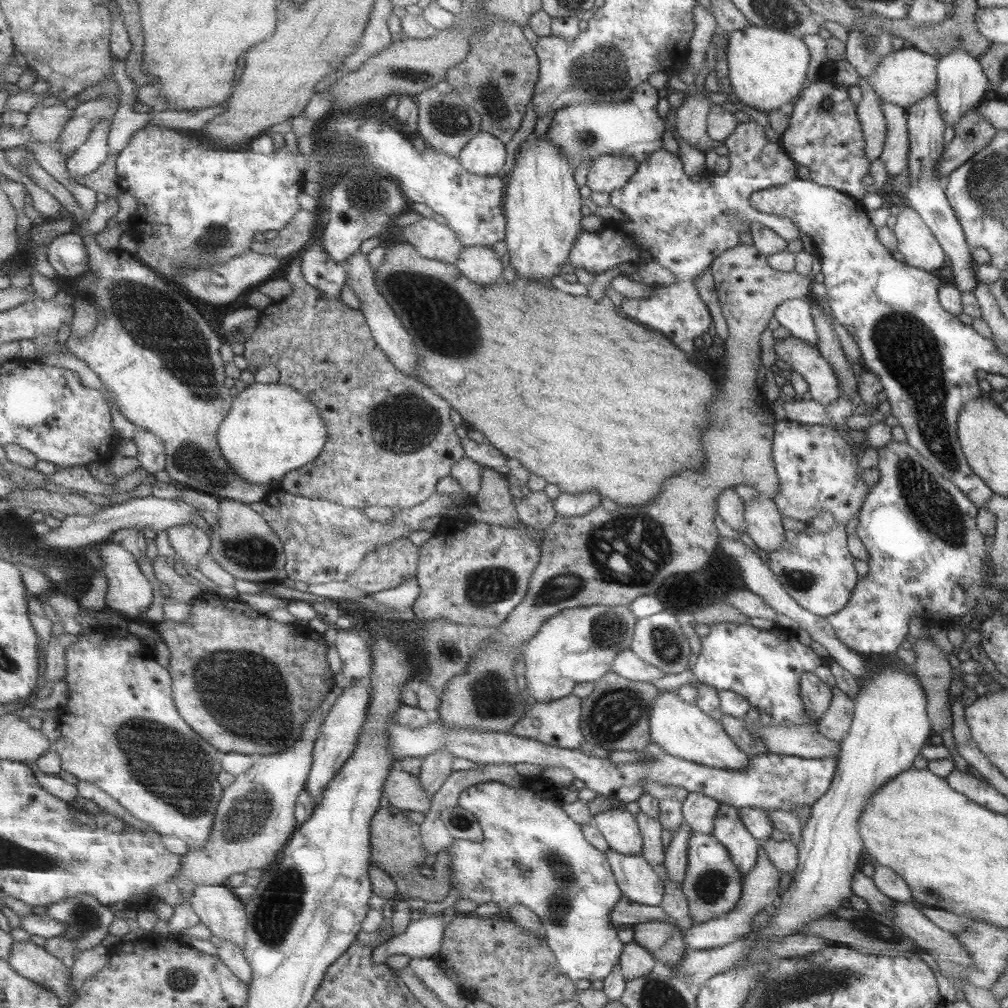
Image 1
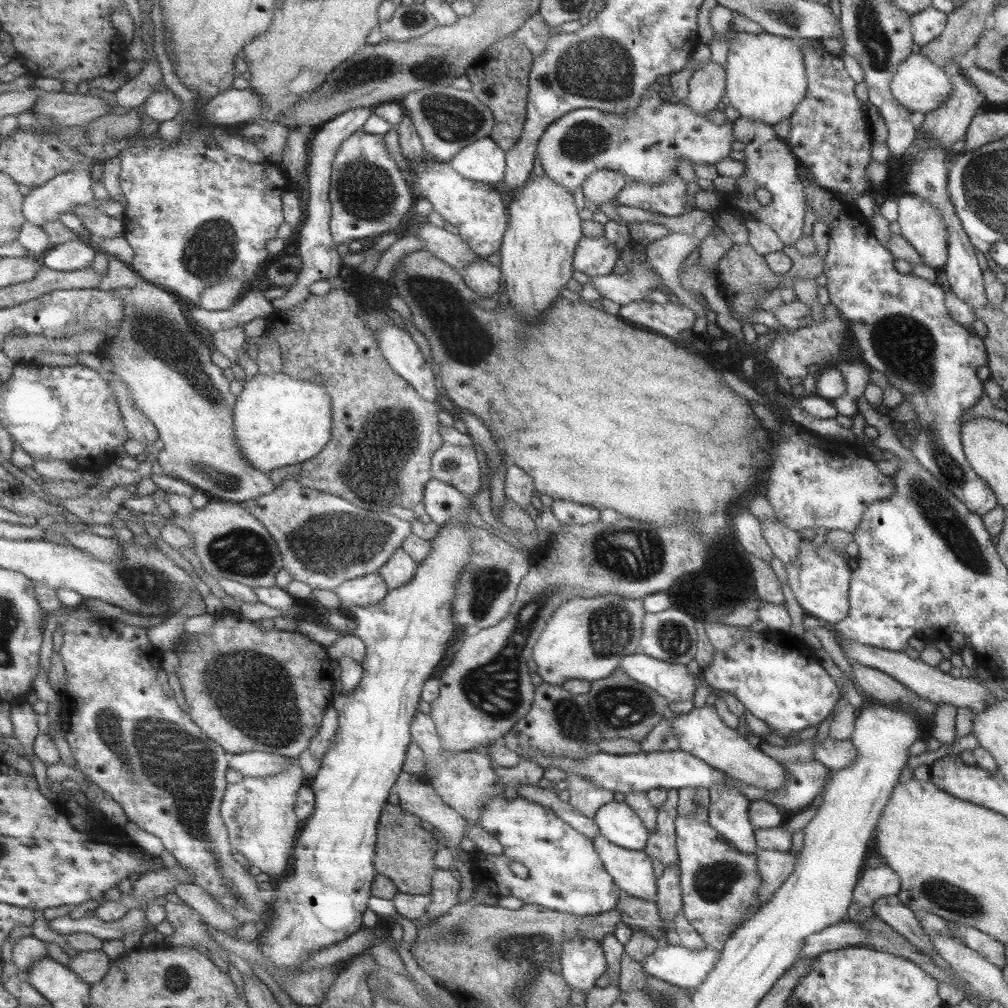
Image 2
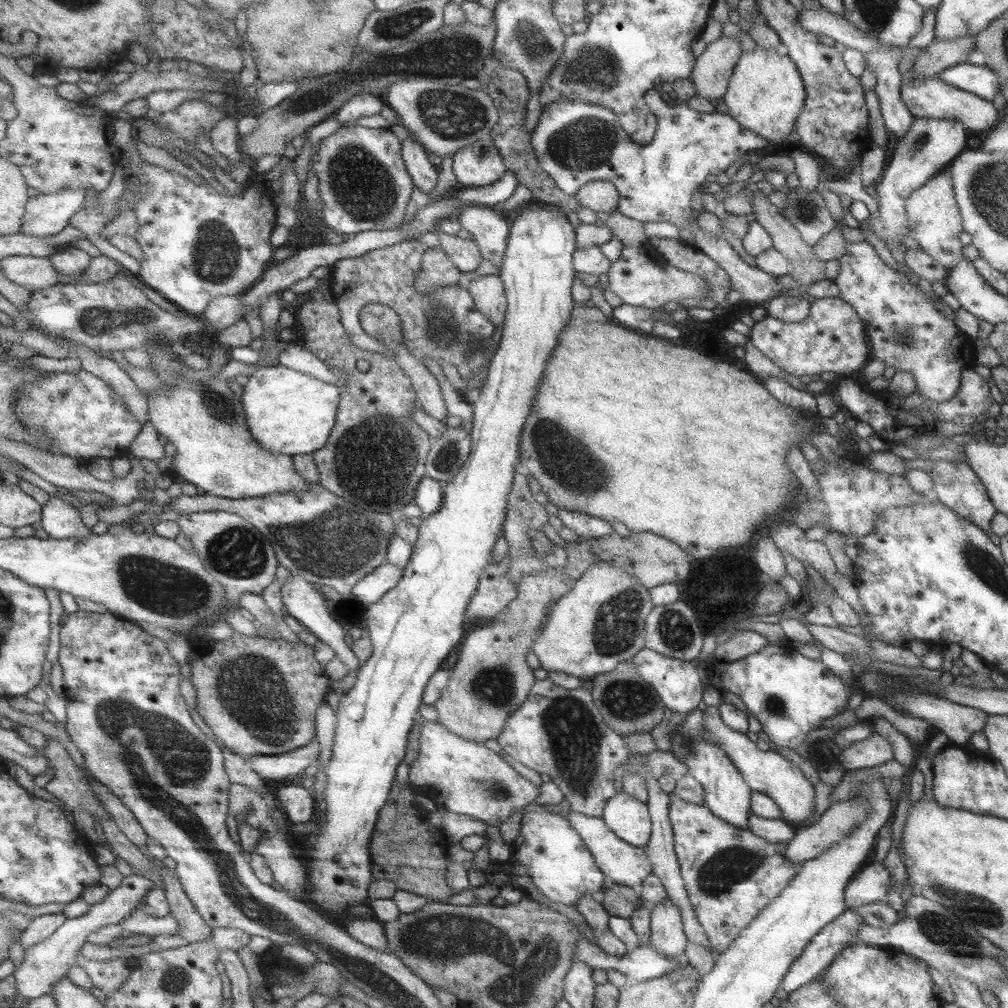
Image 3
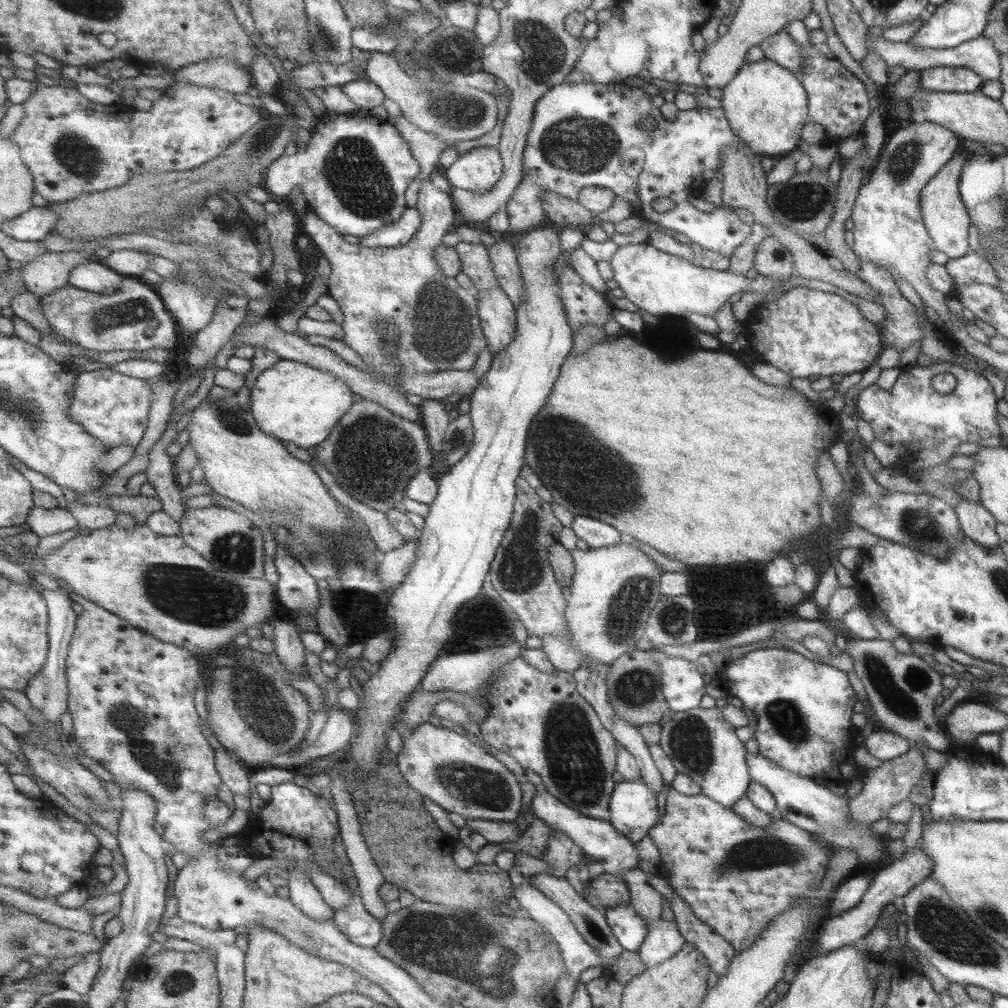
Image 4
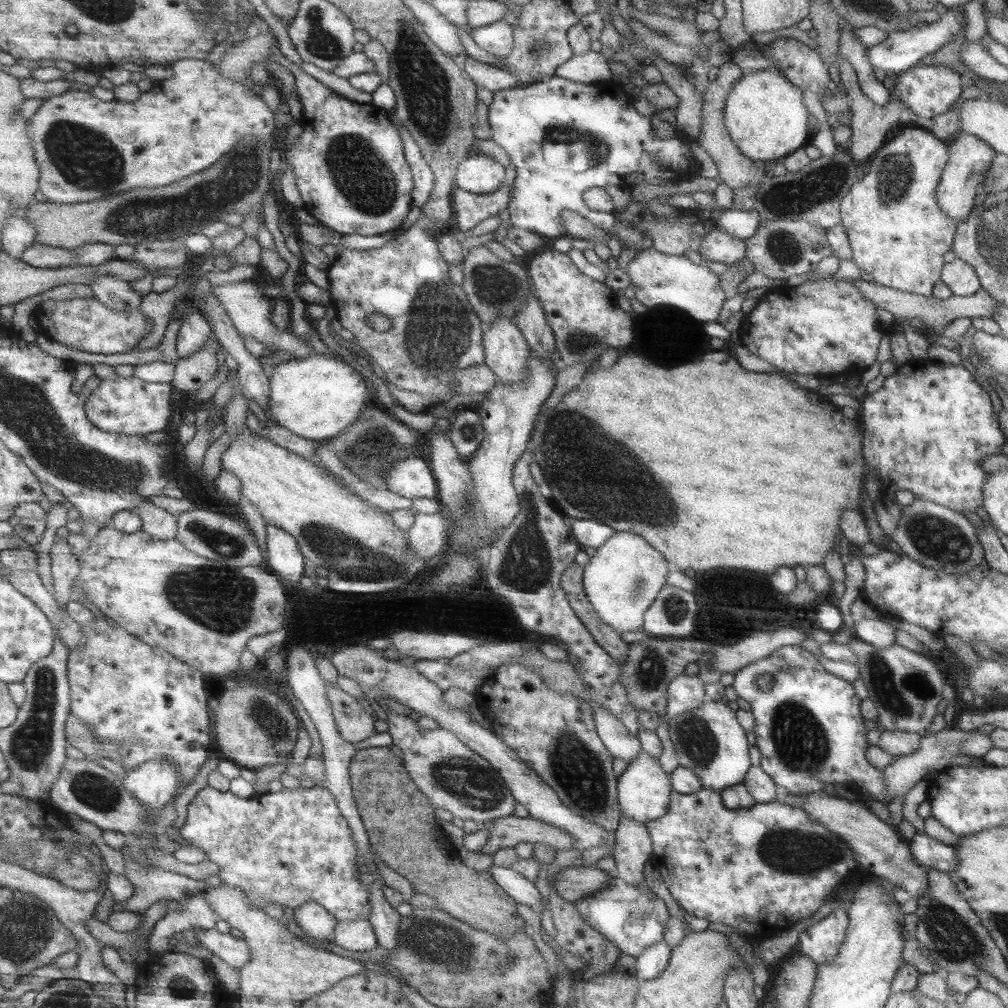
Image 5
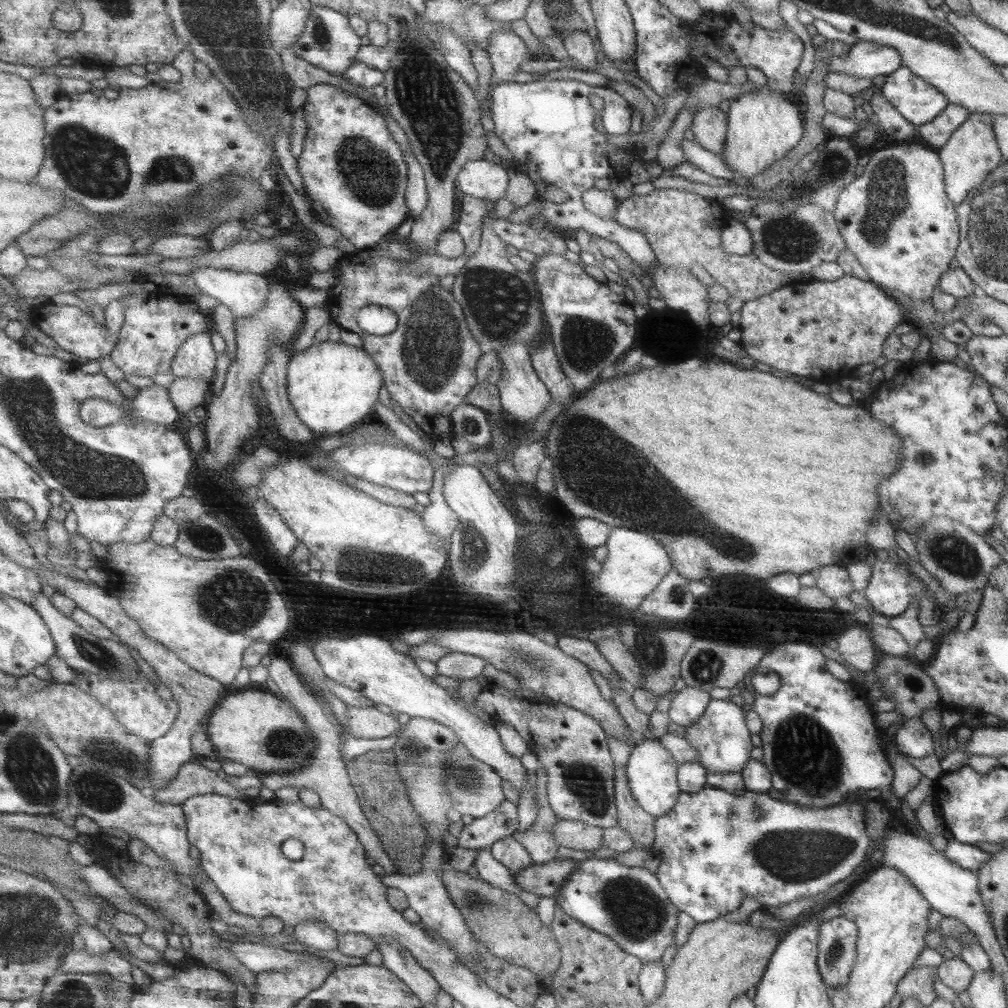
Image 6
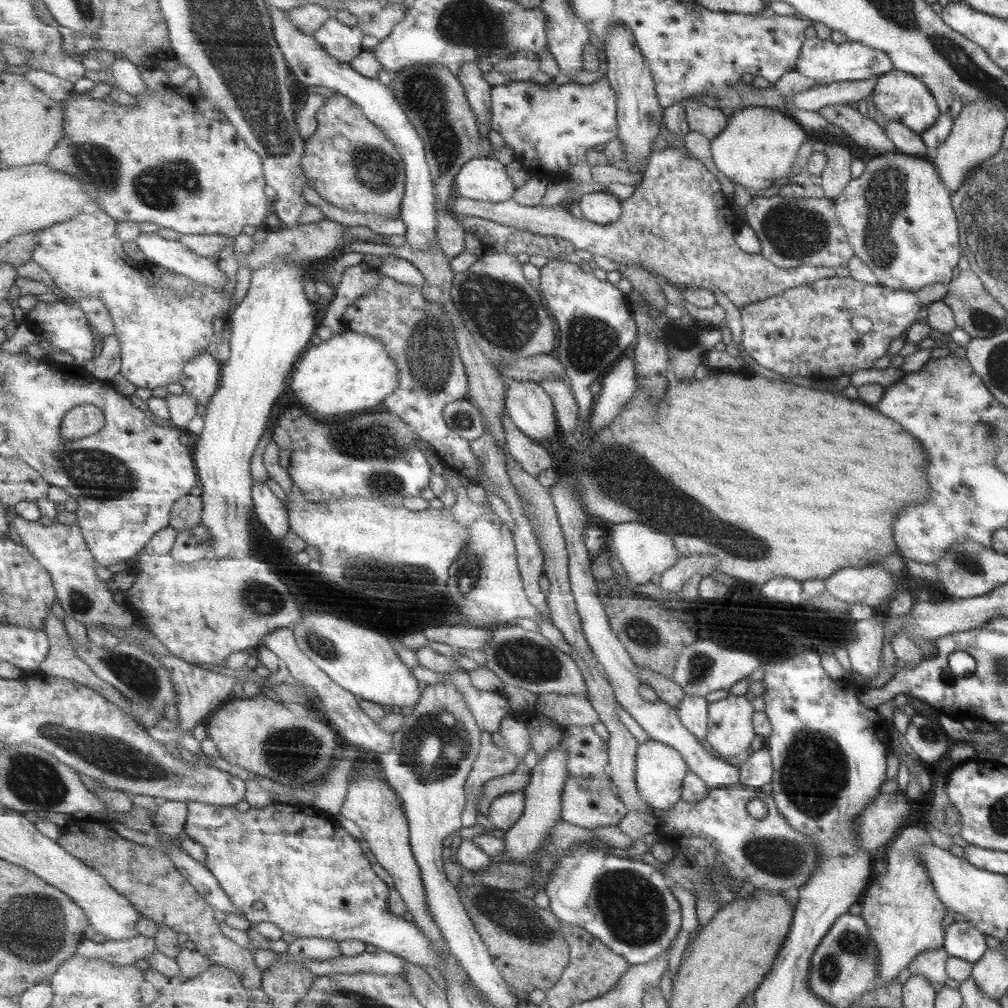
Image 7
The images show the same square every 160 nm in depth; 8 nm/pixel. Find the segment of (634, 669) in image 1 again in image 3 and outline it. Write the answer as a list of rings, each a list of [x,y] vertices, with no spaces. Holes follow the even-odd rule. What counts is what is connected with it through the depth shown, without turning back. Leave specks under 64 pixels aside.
[[[645,647],[631,658],[631,661],[635,664],[639,676],[655,689],[664,706],[672,712],[688,713],[701,702],[703,682],[697,670],[698,663],[666,657]]]

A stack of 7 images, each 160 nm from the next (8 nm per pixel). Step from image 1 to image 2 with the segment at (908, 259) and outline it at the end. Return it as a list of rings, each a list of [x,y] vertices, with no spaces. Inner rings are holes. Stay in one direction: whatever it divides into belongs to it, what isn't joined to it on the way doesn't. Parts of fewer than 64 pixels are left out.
[[[900,194],[896,201],[898,203],[896,221],[900,226],[900,236],[920,254],[922,264],[939,272],[947,260],[947,229],[944,227],[944,218],[928,200],[917,195]]]

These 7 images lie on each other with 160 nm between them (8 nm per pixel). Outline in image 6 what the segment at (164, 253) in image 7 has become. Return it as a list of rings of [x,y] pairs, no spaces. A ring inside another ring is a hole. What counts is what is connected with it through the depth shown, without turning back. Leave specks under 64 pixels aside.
[[[197,267],[189,276],[200,292],[230,306],[236,318],[256,316],[270,293],[270,280],[265,275]]]

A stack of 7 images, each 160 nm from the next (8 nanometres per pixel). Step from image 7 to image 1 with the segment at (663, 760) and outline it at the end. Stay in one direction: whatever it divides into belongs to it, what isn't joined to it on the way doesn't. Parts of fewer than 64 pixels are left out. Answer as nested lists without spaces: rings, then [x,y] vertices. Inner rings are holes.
[[[622,806],[597,813],[593,824],[615,852],[624,855],[639,855],[642,852],[642,836],[636,818]]]

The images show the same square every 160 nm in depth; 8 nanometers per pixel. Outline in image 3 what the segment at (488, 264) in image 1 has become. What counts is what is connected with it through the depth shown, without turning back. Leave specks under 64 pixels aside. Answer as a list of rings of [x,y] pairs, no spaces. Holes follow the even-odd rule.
[[[483,275],[472,280],[468,286],[474,296],[478,309],[493,321],[494,328],[504,325],[506,318],[507,301],[503,296],[503,287],[499,275]]]

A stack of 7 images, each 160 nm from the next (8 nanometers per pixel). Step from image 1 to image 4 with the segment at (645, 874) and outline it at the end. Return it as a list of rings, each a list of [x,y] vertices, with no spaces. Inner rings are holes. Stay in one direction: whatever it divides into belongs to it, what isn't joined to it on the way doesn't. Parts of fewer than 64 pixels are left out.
[[[538,787],[532,796],[531,812],[533,818],[542,820],[548,828],[554,828],[567,835],[584,854],[593,858],[601,864],[603,870],[609,874],[618,876],[622,880],[622,872],[627,869],[637,867],[637,853],[635,846],[626,836],[617,832],[609,824],[609,821],[583,816],[572,808],[565,806],[560,800],[557,800],[550,792],[543,787]]]

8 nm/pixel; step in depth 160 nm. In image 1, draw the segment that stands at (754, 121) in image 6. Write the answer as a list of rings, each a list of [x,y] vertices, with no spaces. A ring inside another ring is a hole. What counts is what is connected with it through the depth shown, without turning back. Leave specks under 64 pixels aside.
[[[754,25],[728,34],[726,46],[727,78],[735,98],[757,111],[768,113],[788,104],[803,89],[809,51],[799,37]]]

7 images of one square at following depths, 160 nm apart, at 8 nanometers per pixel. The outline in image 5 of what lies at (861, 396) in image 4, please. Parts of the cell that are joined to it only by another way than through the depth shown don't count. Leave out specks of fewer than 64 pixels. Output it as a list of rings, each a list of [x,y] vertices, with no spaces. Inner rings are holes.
[[[913,361],[905,362],[905,366],[897,365],[897,372],[884,377],[881,387],[873,393],[864,393],[859,400],[859,412],[861,412],[861,420],[865,426],[865,436],[863,436],[863,458],[865,458],[865,468],[867,471],[877,471],[875,474],[881,482],[879,493],[880,497],[891,501],[895,504],[894,498],[897,490],[909,490],[913,493],[913,497],[919,501],[930,501],[944,508],[949,508],[957,513],[970,512],[975,513],[975,508],[982,506],[982,490],[983,481],[985,481],[985,472],[981,470],[979,463],[984,456],[1001,454],[1001,447],[1005,442],[1006,436],[999,428],[998,414],[993,412],[991,400],[987,392],[973,380],[971,373],[967,371],[963,365],[941,364],[939,366],[932,363],[916,363]]]

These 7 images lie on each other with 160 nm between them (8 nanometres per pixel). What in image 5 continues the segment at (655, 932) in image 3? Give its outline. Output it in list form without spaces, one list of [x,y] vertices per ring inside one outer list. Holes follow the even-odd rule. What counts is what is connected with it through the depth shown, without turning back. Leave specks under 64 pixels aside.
[[[663,938],[661,941],[645,948],[643,953],[635,957],[635,963],[632,964],[634,975],[638,982],[649,981],[665,969],[671,954],[671,948],[667,946]]]

